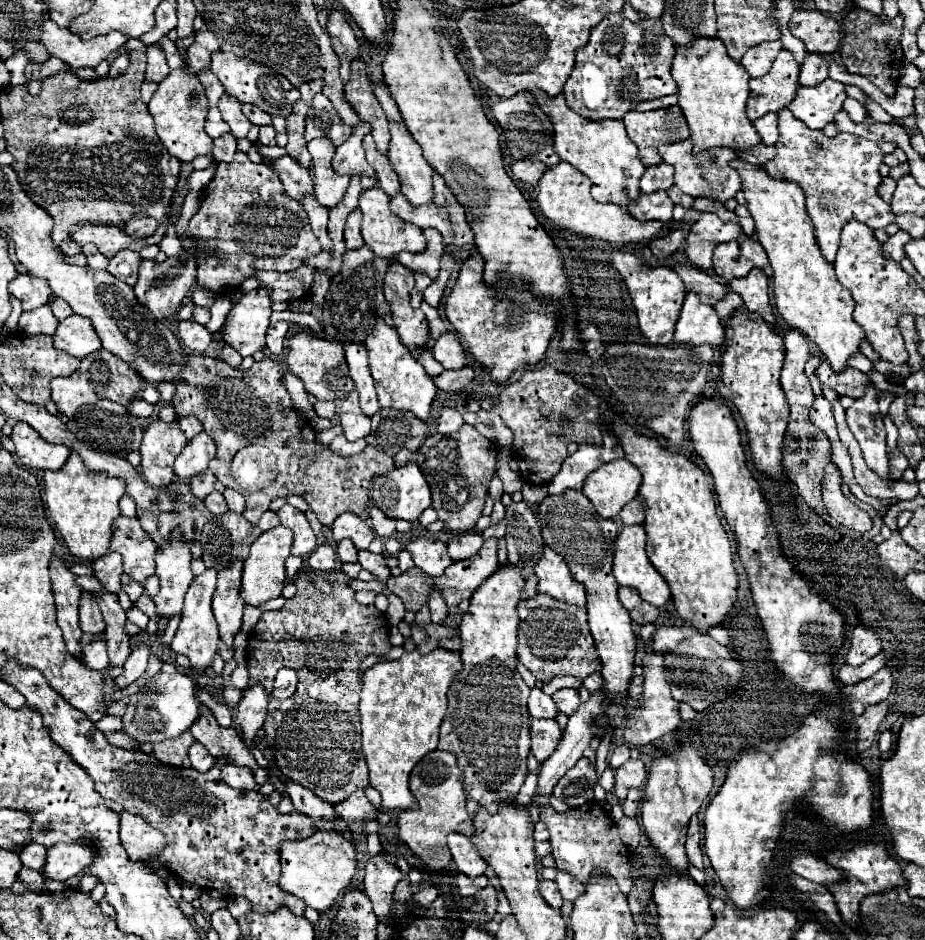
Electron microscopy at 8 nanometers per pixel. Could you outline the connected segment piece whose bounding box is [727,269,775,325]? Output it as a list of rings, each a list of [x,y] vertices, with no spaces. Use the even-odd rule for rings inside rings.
[[[753,269],[749,275],[729,281],[727,287],[743,297],[749,311],[757,311],[769,325],[775,323],[775,315],[769,303],[769,277],[761,269]]]

